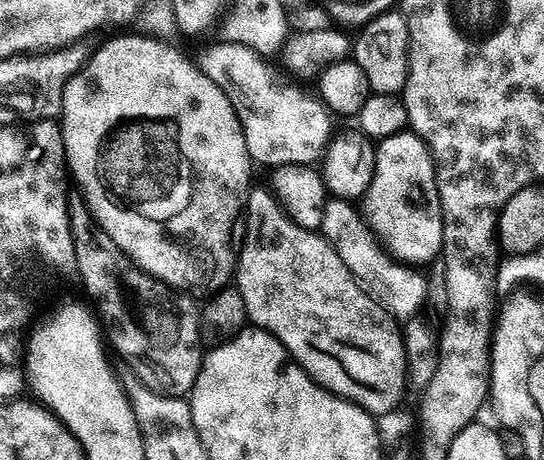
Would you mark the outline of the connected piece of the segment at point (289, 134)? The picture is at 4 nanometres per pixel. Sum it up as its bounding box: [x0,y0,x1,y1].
[197,41,333,169]

